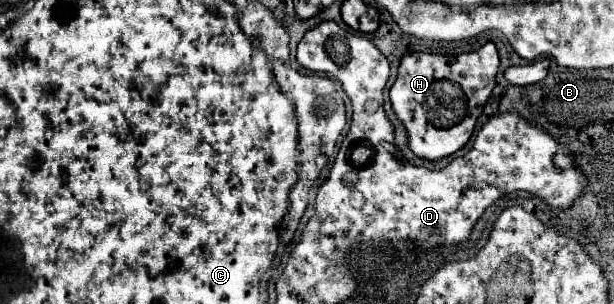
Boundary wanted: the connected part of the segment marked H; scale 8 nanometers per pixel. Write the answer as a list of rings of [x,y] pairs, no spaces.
[[[492,41],[482,45],[478,51],[462,53],[462,55],[454,55],[454,57],[422,53],[422,51],[406,53],[400,61],[398,77],[396,77],[394,85],[390,87],[390,101],[392,101],[392,107],[398,115],[398,119],[408,129],[410,149],[418,157],[424,157],[430,161],[436,161],[436,159],[442,159],[446,155],[460,151],[472,137],[476,121],[484,109],[484,103],[496,85],[496,71],[498,71],[498,51]]]

